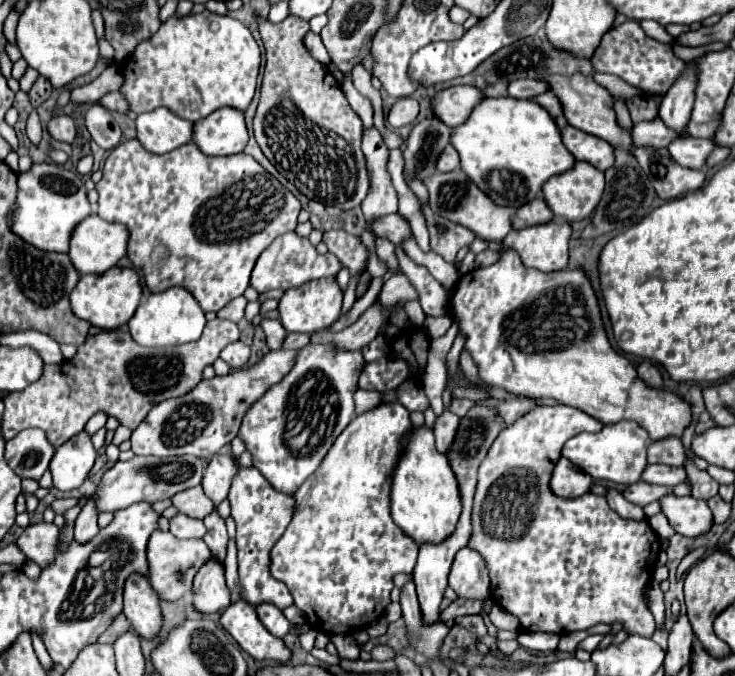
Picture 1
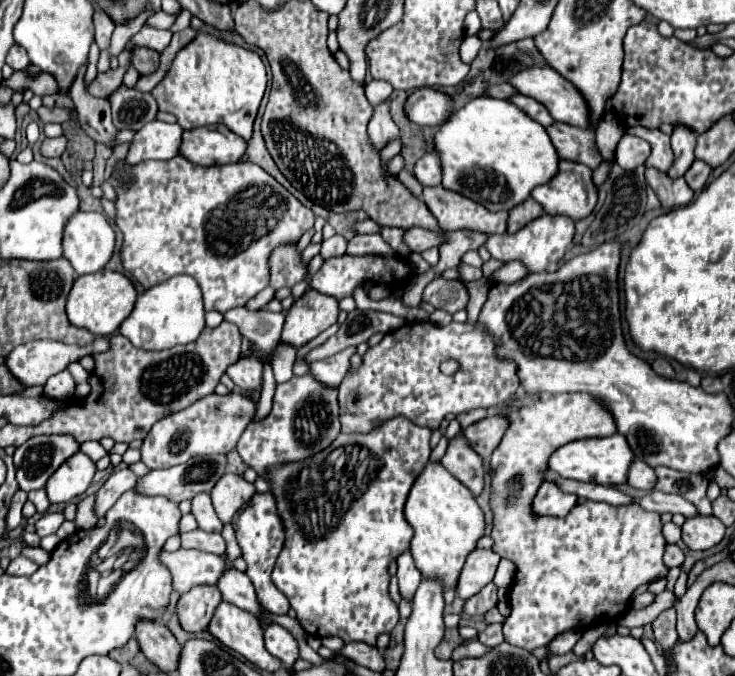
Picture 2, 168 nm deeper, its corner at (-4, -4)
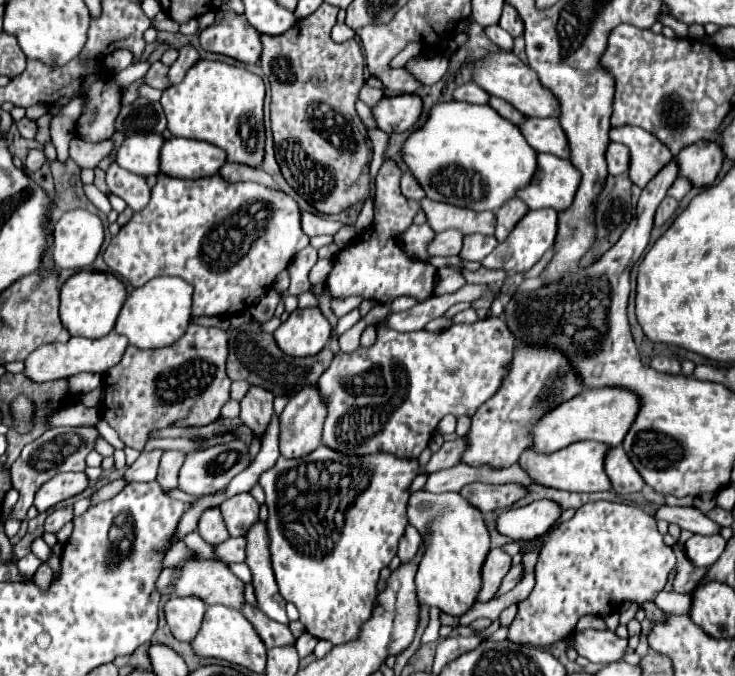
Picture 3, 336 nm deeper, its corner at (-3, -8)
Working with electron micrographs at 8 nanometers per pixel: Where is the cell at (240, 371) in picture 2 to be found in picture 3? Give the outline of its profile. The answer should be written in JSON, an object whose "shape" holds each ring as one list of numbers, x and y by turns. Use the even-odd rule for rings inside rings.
{"shape":[[249,386,247,394,241,400,239,418,247,424,257,436,263,434,269,418,273,414,273,394,263,386]]}

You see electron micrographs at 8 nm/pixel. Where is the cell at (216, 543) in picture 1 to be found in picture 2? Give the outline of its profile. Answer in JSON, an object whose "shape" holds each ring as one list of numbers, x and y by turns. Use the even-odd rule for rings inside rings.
{"shape":[[226,560,226,564,228,564,228,570,218,580,218,588,222,592,222,600,226,600,230,604,236,604,238,608,248,610,250,614,258,616,262,626,272,624,270,620,264,618,264,608,262,608,262,604,256,598,256,592,254,592,254,586,252,586,250,578,244,572,238,572,236,568,232,568,232,562]]}

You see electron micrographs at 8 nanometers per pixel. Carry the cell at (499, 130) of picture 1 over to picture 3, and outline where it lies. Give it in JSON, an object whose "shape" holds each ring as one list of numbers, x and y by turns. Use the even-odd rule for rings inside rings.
{"shape":[[457,100,437,104,431,110,425,126,415,130,403,144,403,160,431,200,447,202,475,212,499,210,505,202,515,198,521,188,529,186,533,174,537,172,537,150,525,142,525,136,513,122,499,116,487,104,469,104]]}

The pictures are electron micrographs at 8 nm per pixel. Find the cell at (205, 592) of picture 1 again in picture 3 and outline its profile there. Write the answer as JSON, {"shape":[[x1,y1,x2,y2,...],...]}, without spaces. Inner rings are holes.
{"shape":[[171,596,171,600,165,606,165,618,171,628,171,634,177,640,191,642,197,636,197,630,203,622,205,610,207,610,207,604,201,598]]}

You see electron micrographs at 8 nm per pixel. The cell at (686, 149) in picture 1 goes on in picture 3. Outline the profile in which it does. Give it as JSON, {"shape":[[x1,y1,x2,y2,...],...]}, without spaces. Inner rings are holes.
{"shape":[[637,126,611,128,609,136,613,142,629,146,629,178,641,188,645,188,647,182,674,158,669,148,661,140,657,140,655,134,649,134]]}

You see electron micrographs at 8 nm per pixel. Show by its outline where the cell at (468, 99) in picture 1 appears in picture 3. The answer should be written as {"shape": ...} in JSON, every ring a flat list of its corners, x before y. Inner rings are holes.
{"shape":[[399,94,383,98,375,108,373,116,377,120,379,130,393,134,393,132,407,132,417,124,423,112,423,98,417,94]]}

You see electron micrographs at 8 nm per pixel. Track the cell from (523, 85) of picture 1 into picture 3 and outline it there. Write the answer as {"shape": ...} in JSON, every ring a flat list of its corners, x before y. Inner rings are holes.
{"shape":[[465,84,465,86,461,86,461,88,455,90,453,96,457,100,465,100,465,102,471,102,471,104,487,104,489,98,491,98,489,92,485,92,477,84]]}

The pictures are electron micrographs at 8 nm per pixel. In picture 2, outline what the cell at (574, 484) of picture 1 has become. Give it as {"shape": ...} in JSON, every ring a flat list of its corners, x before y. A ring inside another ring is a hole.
{"shape":[[544,482,534,500,532,500,532,512,536,516,556,516,556,518,562,518,566,516,574,504,576,504,576,496,574,494,564,494,558,486,550,484,550,482]]}

